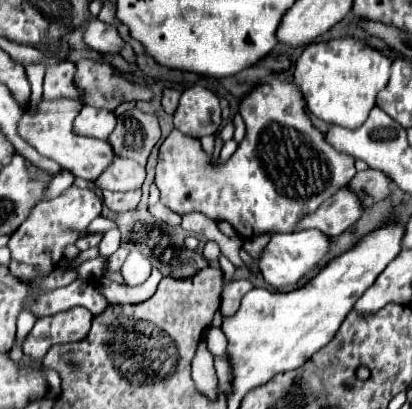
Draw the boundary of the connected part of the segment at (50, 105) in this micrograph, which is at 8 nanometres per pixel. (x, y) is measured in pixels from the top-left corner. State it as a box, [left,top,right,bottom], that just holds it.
[17,98,113,180]

